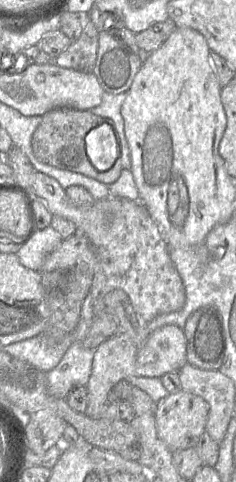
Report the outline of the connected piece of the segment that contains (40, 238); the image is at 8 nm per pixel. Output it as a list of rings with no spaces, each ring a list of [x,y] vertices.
[[[53,227],[36,229],[34,235],[24,242],[16,253],[20,263],[28,269],[39,271],[45,258],[55,250],[64,239]]]

